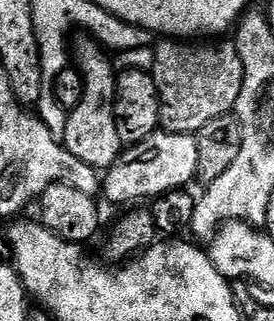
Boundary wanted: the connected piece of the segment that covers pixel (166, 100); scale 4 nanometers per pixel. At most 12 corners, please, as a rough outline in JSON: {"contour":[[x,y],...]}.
{"contour":[[162,41],[160,127],[194,135],[229,116],[243,69],[233,42]]}

